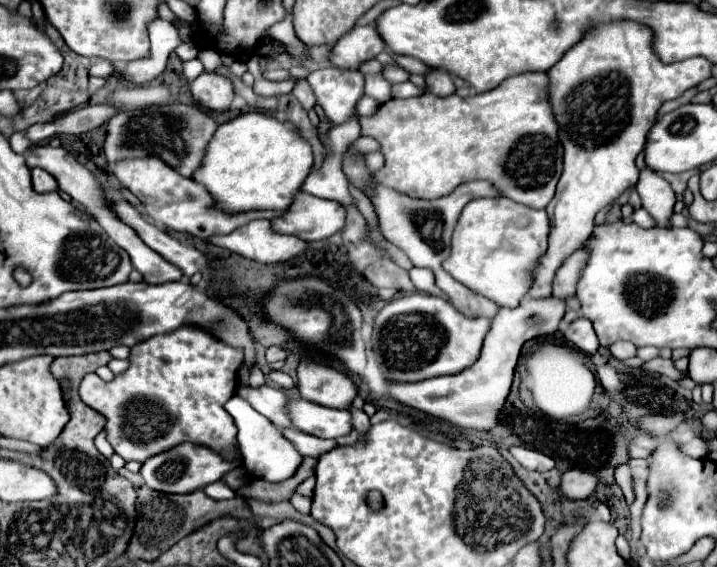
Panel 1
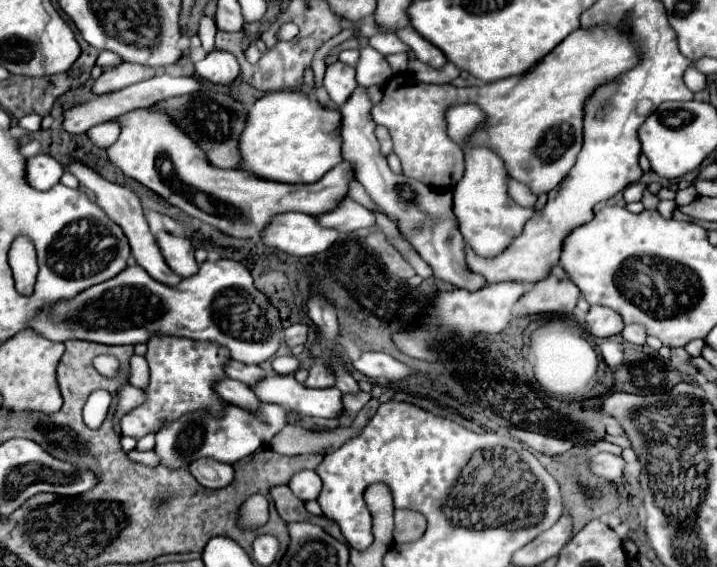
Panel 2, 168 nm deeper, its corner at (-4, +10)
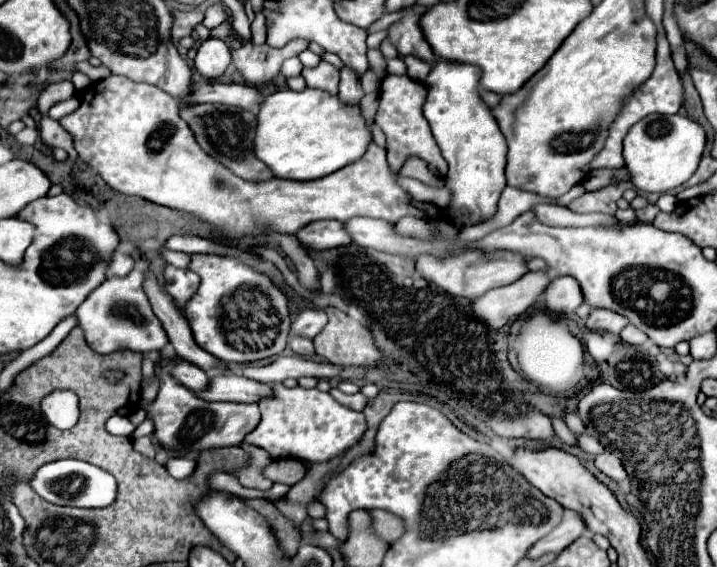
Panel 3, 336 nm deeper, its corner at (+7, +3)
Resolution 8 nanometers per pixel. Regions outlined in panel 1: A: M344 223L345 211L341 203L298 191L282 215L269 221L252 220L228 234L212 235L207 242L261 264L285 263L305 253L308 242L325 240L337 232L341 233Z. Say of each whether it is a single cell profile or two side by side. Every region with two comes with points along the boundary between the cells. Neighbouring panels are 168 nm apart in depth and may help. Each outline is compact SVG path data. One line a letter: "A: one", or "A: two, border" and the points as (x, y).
A: two, border (269, 221), (270, 227), (277, 233), (295, 235), (306, 243)

